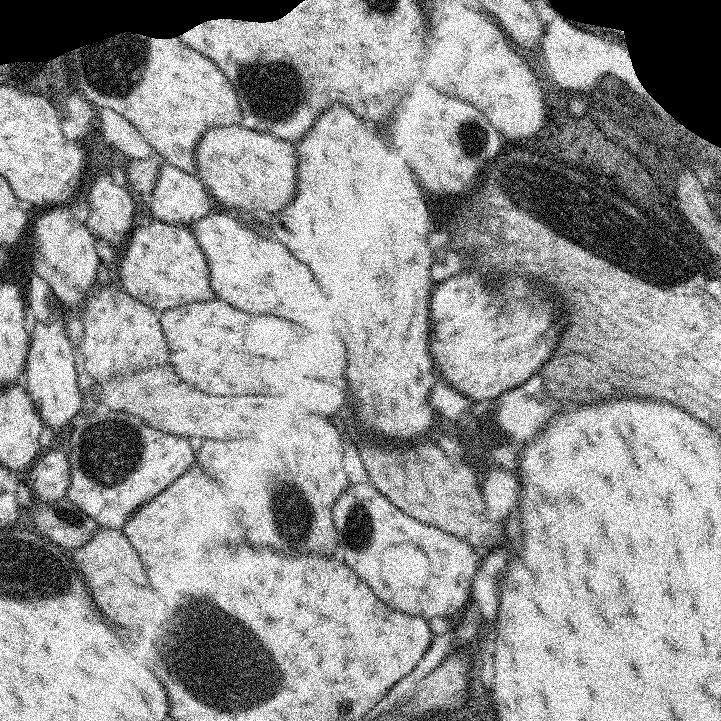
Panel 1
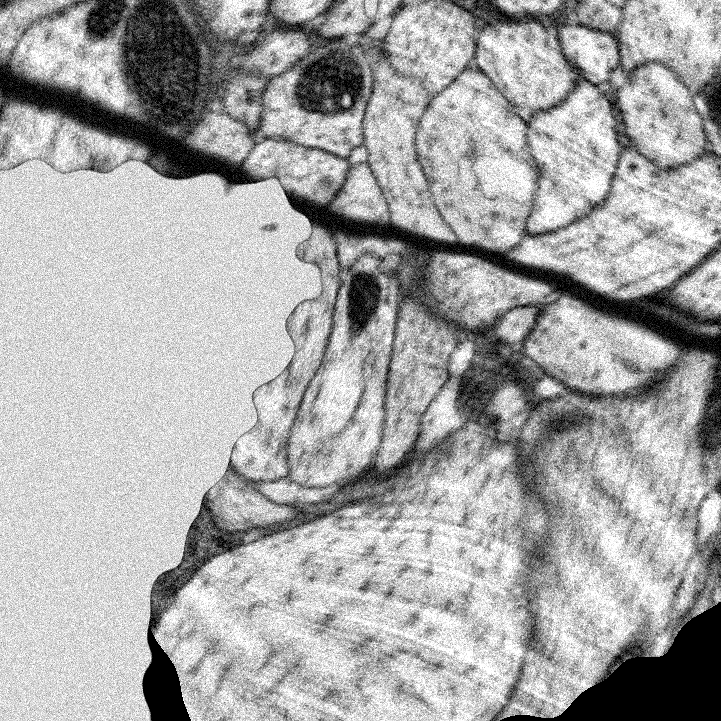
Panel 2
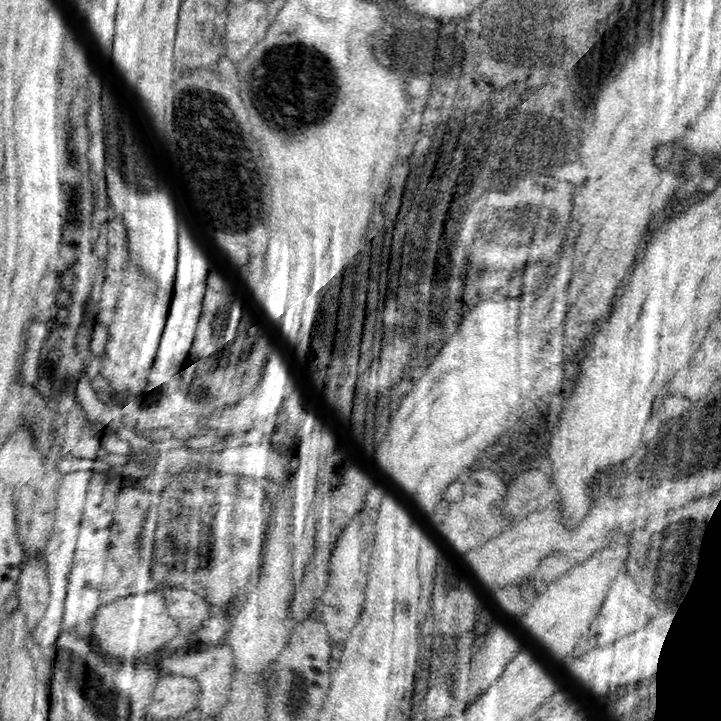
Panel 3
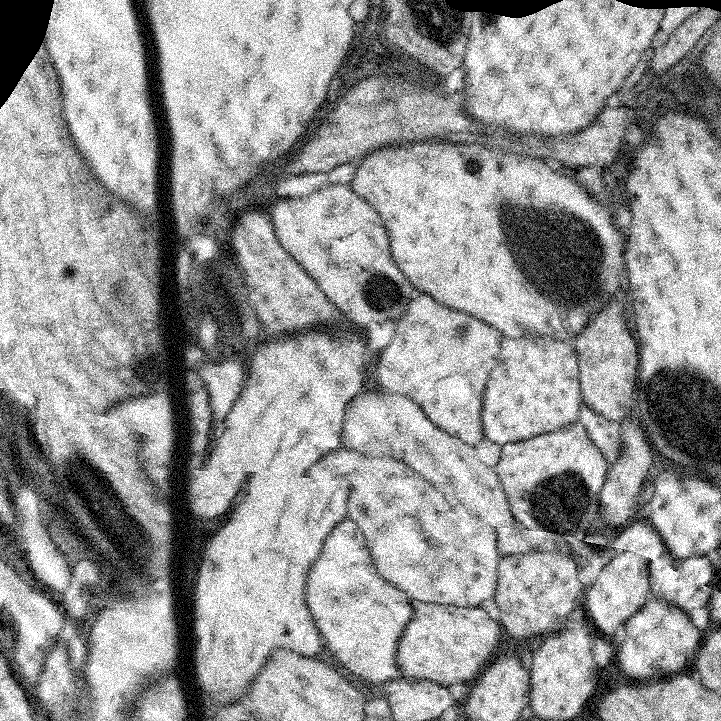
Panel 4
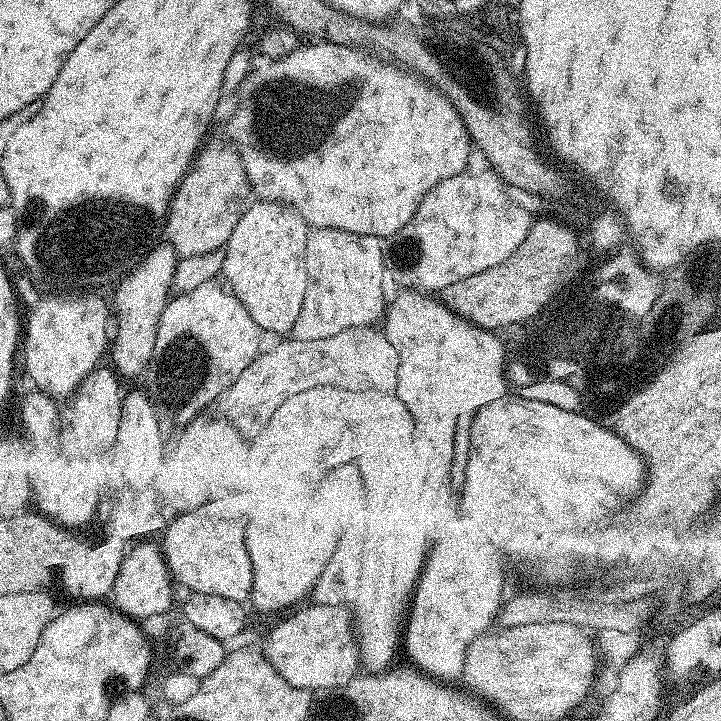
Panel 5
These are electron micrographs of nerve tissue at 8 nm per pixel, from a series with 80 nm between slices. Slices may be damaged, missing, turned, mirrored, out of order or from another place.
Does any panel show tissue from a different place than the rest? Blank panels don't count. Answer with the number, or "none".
3

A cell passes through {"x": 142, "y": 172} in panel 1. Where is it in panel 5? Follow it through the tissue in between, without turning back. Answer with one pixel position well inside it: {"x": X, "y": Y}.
{"x": 197, "y": 655}

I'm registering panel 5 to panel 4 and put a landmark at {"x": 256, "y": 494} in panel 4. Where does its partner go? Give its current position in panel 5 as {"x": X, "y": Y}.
{"x": 441, "y": 471}

